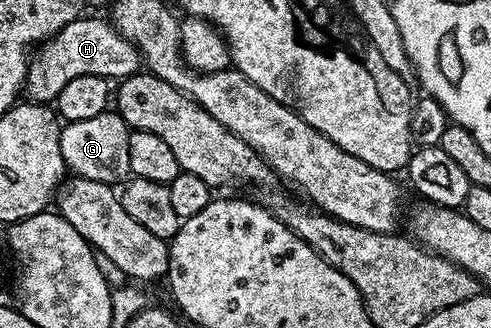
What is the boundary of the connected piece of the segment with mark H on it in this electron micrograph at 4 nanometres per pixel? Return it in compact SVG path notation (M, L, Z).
M108 19L72 20L57 36L46 40L40 50L32 53L29 72L25 76L24 95L33 102L53 102L67 86L80 76L124 78L132 76L142 67L143 61L137 47L113 29Z

